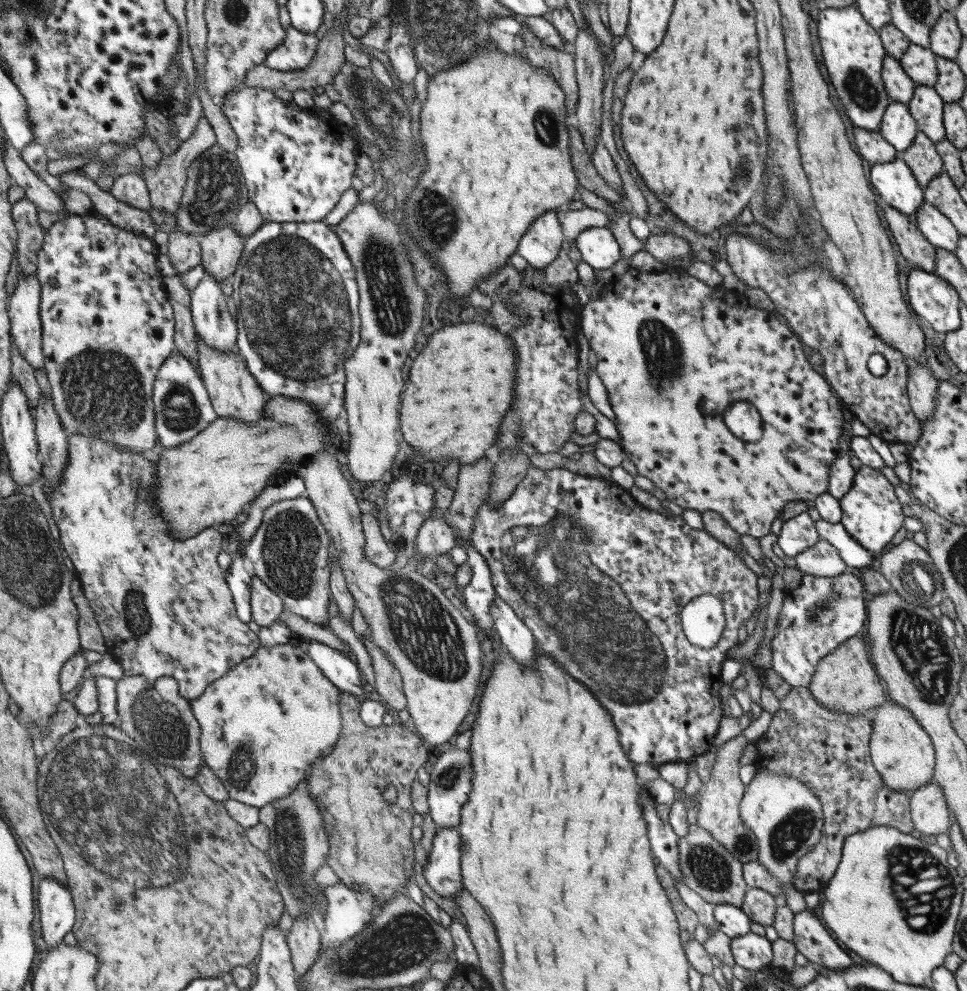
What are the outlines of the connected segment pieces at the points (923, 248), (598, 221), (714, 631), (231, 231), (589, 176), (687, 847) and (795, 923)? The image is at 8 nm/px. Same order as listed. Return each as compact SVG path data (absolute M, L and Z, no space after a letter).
M890 206L883 209L889 232L901 256L914 268L933 273L936 248L923 238L912 218Z
M586 206L579 210L557 208L556 215L564 238L564 245L568 249L567 256L575 265L581 261L580 252L574 245L579 232L589 227L605 227L610 224L608 214Z
M713 595L691 599L680 612L686 639L698 648L707 649L718 642L725 624L720 600Z
M233 225L219 227L201 237L202 264L216 281L232 278L240 265L246 240Z
M567 126L567 128L569 128L568 147L571 168L573 168L573 174L575 174L578 185L608 202L618 202L626 205L625 202L622 202L622 196L618 195L617 191L612 191L610 186L603 179L599 178L599 174L595 172L592 159L585 152L582 140L579 140L581 136L571 126Z
M688 825L688 832L678 840L679 871L685 885L703 901L712 905L730 904L741 908L747 887L741 878L741 862L733 858L701 826Z
M805 908L798 913L792 913L793 938L790 941L795 945L799 954L802 954L809 963L819 967L844 969L853 965L851 958L835 943L835 940L829 937L827 930L821 926L821 923L818 915L813 910Z

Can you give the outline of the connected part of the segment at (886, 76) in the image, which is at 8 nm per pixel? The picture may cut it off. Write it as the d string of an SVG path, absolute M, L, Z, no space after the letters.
M886 55L880 72L884 89L889 100L907 104L912 97L916 83L913 82L893 57Z

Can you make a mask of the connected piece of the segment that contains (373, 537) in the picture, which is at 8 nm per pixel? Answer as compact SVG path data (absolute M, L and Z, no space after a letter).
M361 514L360 523L364 534L363 556L372 565L385 569L395 560L396 551L387 547L381 533L379 533L378 521L369 514Z

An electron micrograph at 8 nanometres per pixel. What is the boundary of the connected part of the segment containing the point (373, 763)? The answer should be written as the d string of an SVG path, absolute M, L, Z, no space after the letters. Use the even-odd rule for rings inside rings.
M345 691L340 693L340 714L342 717L340 736L336 748L327 757L316 762L311 772L309 788L317 799L318 806L331 822L332 837L328 865L339 878L355 892L365 891L379 906L396 897L408 896L405 886L413 882L414 844L409 830L414 813L410 803L410 786L415 781L415 771L425 762L429 748L423 747L422 738L403 725L368 727L360 718L360 703L357 697ZM387 786L396 790L395 802L389 803L381 797Z

